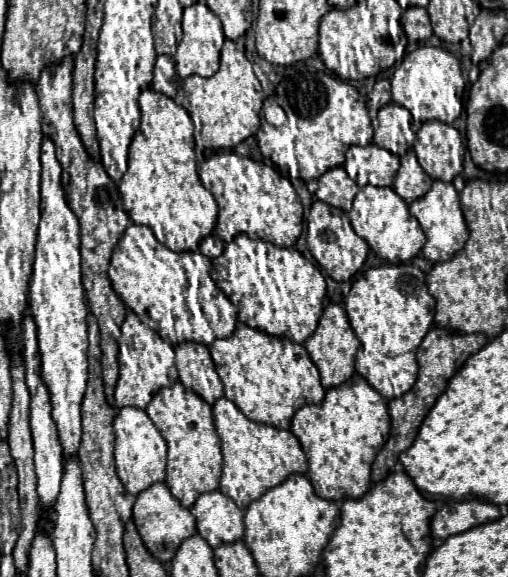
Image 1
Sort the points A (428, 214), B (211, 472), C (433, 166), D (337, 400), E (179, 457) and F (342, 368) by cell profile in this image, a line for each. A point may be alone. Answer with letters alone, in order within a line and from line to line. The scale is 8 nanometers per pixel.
A
B E
C
D
F

